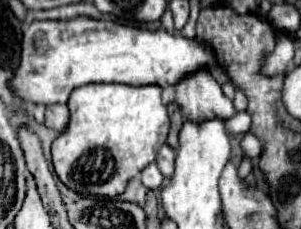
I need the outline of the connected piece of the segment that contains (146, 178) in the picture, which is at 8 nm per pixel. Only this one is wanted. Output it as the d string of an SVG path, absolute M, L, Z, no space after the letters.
M151 162L151 164L141 172L141 182L143 182L143 186L147 186L149 190L157 190L157 188L161 186L163 176L161 176L161 172L159 172L159 168L157 168L155 162Z

